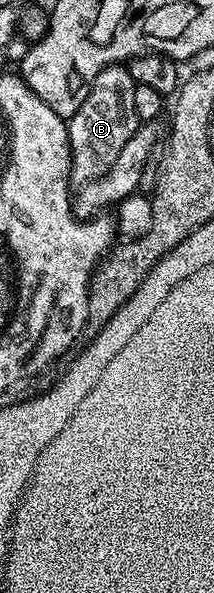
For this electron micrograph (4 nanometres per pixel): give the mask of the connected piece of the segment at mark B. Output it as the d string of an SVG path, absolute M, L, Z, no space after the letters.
M113 65L102 69L98 77L94 77L90 93L86 93L86 101L67 120L68 144L72 154L70 183L73 188L83 189L88 184L98 181L118 161L118 153L126 146L126 141L134 137L138 120L134 113L134 89L136 82L127 66Z

